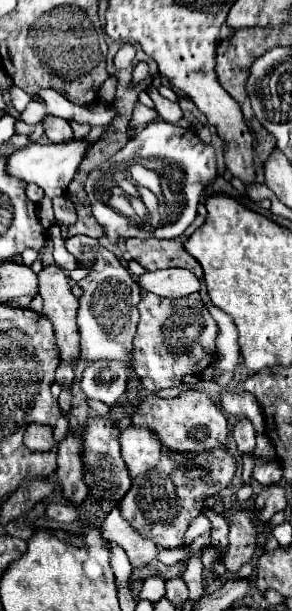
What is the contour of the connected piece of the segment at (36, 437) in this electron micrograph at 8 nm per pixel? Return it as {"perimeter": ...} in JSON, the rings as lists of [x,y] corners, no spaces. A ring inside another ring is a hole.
{"perimeter":[[[37,423],[27,427],[23,440],[31,451],[48,451],[56,444],[52,427]]]}

